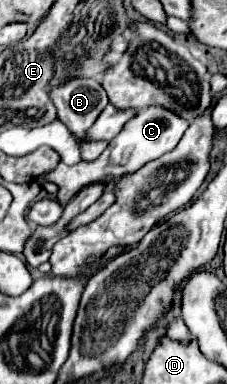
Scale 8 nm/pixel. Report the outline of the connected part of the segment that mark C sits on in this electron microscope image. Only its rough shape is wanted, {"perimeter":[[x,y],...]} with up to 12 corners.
{"perimeter":[[139,110],[93,162],[60,162],[65,206],[83,186],[119,178],[171,152],[189,128],[179,114]]}

